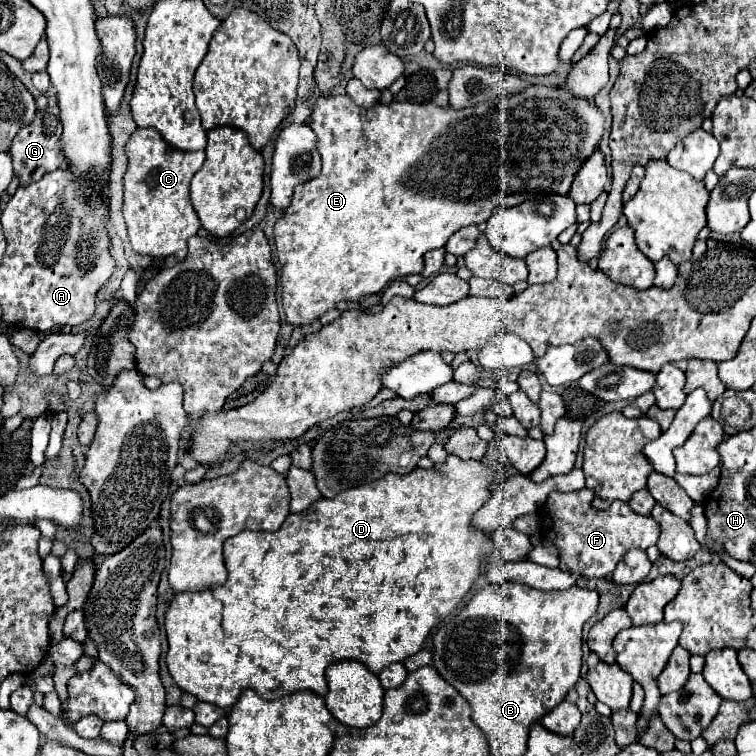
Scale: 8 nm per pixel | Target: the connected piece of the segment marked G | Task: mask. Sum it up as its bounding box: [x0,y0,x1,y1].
[9,107,63,185]

